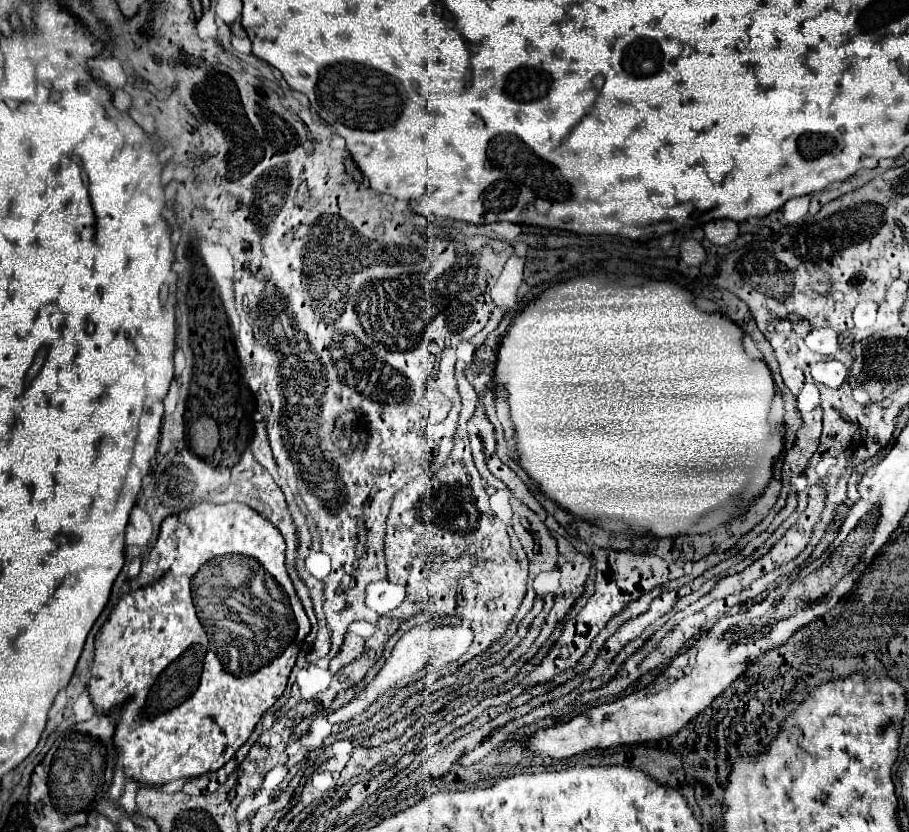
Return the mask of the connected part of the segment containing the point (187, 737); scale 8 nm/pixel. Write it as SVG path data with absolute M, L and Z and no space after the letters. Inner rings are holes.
M199 503L179 515L167 517L161 523L161 533L151 549L149 561L141 567L139 577L135 577L131 583L131 591L119 599L117 607L111 611L109 619L103 623L103 627L95 637L95 659L91 667L89 695L95 711L115 713L117 725L115 725L113 741L117 747L117 769L123 769L127 779L137 781L139 785L145 787L165 785L177 779L195 779L221 769L235 755L235 751L247 741L261 715L281 697L291 667L295 665L299 653L299 641L303 641L309 631L311 631L309 619L285 569L285 541L281 533L275 529L275 525L271 525L265 517L261 517L253 509L247 509L247 505L243 503L225 503L225 505ZM199 655L203 655L201 679L199 679Z

